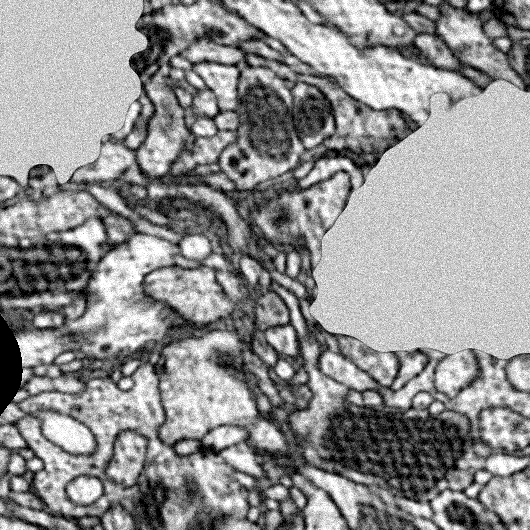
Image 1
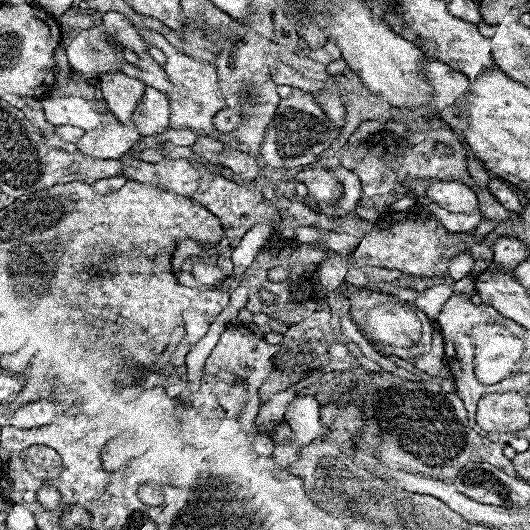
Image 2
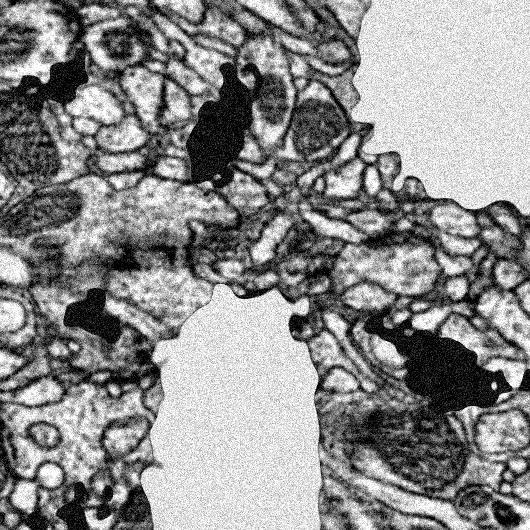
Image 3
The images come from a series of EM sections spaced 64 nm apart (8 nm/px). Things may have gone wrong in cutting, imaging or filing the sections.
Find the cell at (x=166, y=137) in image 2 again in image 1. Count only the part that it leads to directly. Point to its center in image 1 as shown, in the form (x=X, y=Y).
(x=205, y=129)

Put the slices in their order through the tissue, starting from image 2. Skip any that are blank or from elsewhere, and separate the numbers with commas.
2, 3, 1

